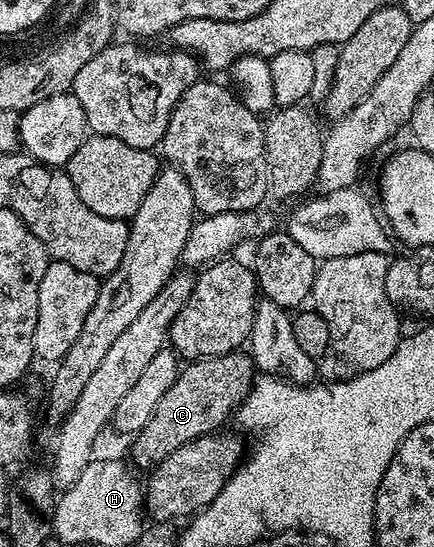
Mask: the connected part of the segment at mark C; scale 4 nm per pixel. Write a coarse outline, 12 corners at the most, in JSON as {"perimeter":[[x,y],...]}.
{"perimeter":[[244,350],[185,363],[133,439],[151,470],[223,429],[252,392]]}

